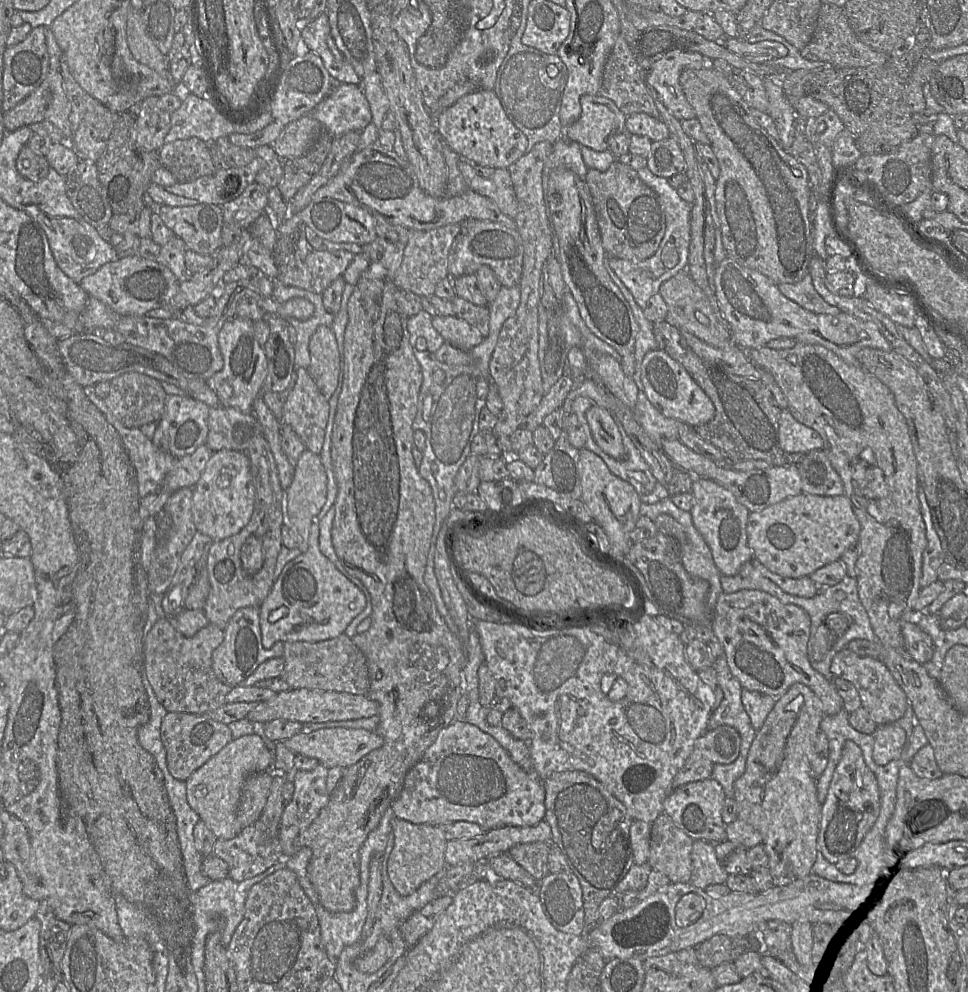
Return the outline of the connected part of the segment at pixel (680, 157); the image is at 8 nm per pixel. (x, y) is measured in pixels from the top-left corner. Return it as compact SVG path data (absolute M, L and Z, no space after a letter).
M673 137L652 142L647 167L653 174L667 179L685 171L684 155Z

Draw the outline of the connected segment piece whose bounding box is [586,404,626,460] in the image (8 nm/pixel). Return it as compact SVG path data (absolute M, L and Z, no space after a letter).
M595 404L586 411L586 419L597 445L611 457L624 459L626 450L614 415Z

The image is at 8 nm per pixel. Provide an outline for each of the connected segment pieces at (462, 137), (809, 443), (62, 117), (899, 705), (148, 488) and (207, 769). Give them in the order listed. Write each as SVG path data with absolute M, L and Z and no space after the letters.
M477 90L436 114L436 131L447 145L474 165L508 168L525 154L525 134L506 115L494 90Z
M787 408L781 410L779 444L788 453L808 453L823 448L819 433L796 420Z
M60 70L49 71L38 88L12 109L3 112L4 127L9 132L37 122L48 121L59 129L65 139L70 139L70 111Z
M847 648L836 653L830 666L833 677L843 678L851 682L859 693L861 706L878 725L893 723L905 714L909 705L906 693L897 683L886 665L873 657L860 657Z
M94 386L83 387L83 392L118 432L135 470L139 498L142 499L157 491L172 469L176 458L169 452L158 451L139 428L124 426L111 413L104 400L96 395Z
M253 733L230 741L221 751L209 759L186 780L189 805L217 839L231 839L240 833L237 830L236 813L240 803L242 786L250 774L270 771L273 763L274 756L267 748L263 738Z

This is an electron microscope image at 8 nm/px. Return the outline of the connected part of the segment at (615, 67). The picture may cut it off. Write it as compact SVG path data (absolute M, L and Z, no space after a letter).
M621 34L617 37L605 62L598 94L613 101L625 116L645 113L653 118L660 119L659 112L648 92L645 73L638 66L631 47Z

